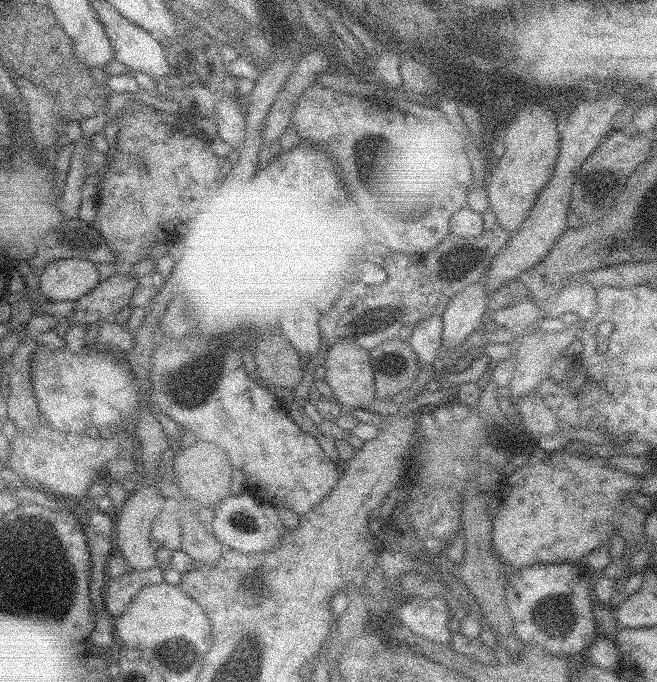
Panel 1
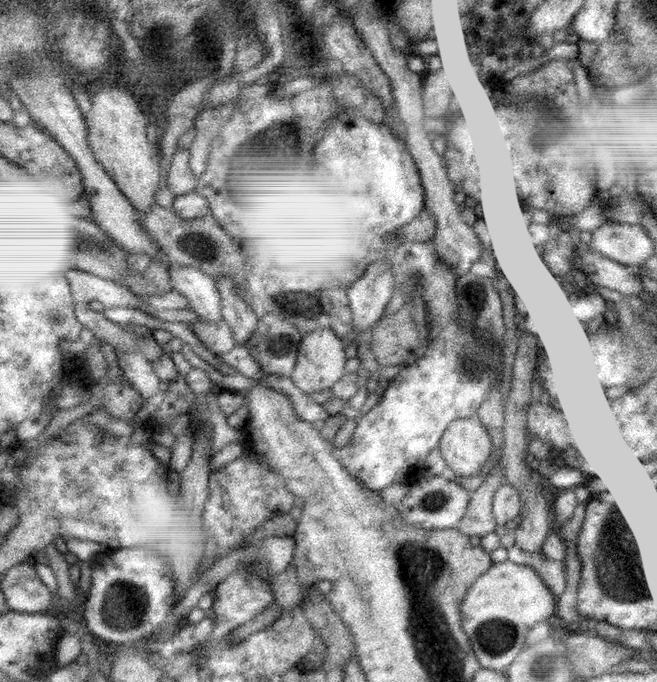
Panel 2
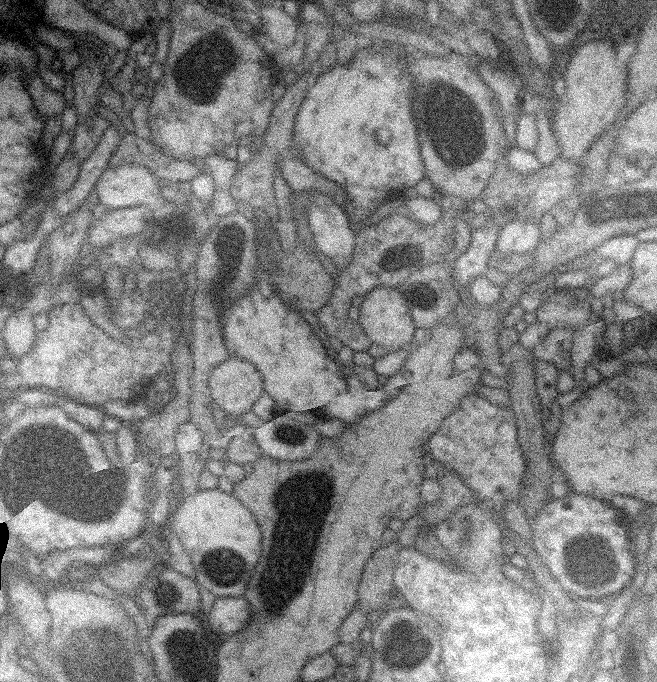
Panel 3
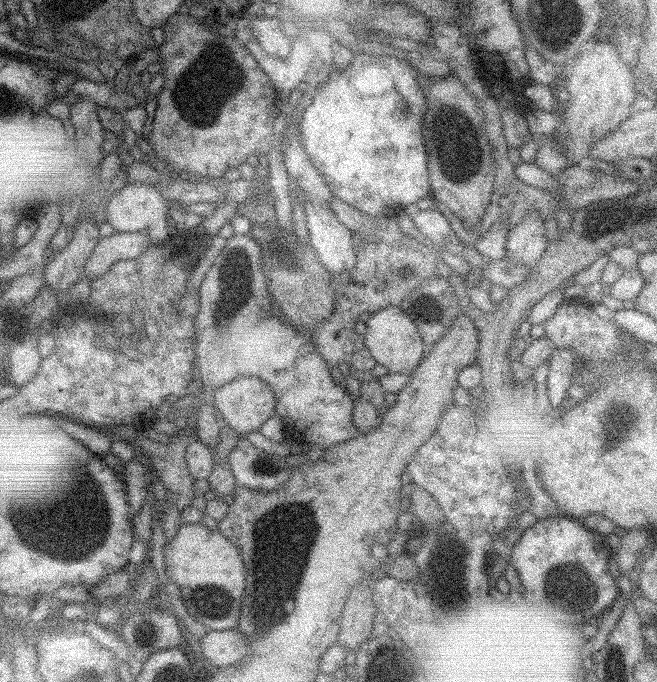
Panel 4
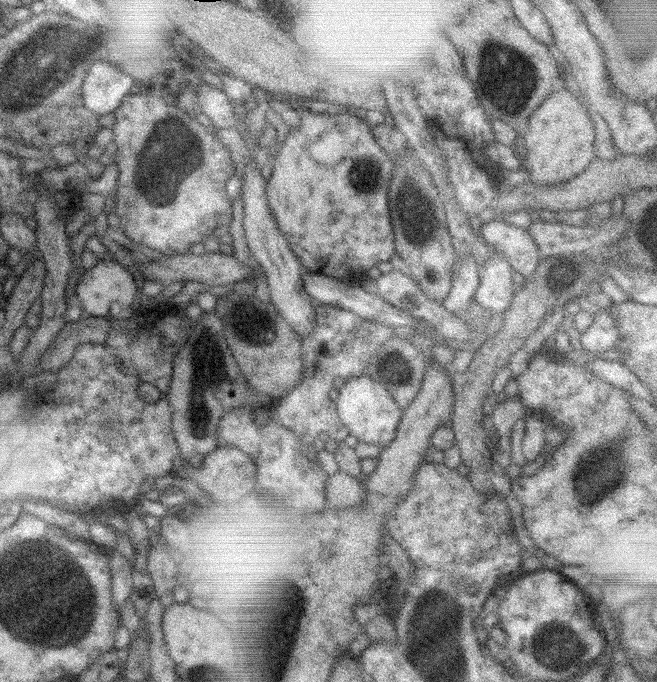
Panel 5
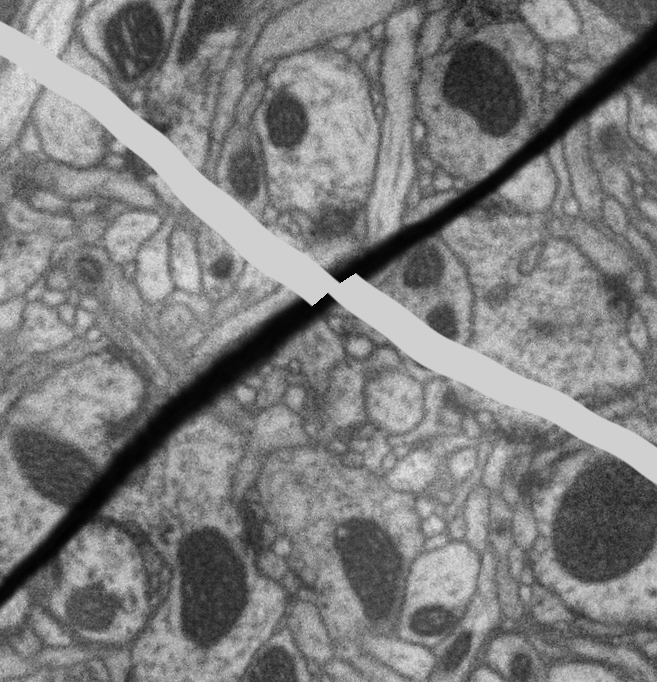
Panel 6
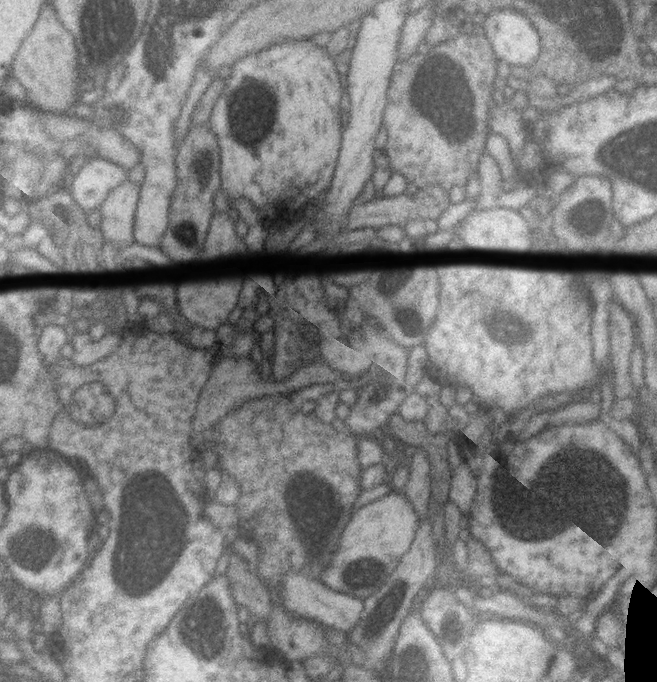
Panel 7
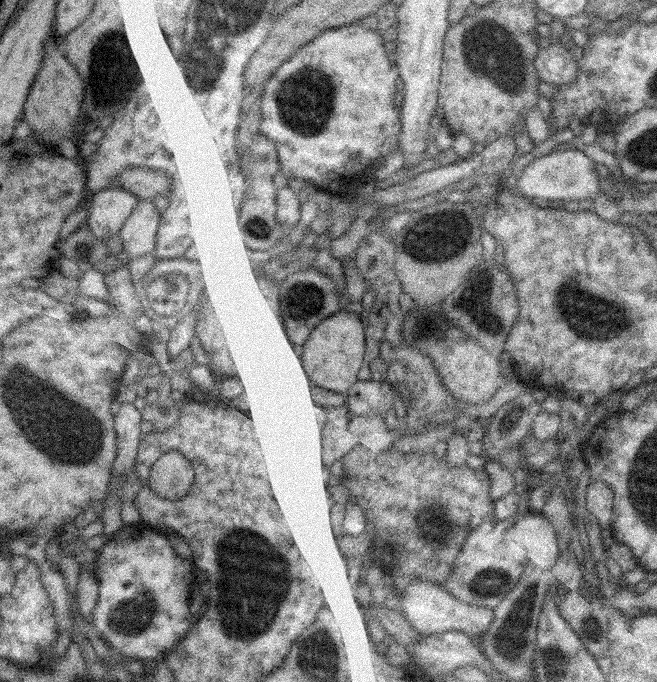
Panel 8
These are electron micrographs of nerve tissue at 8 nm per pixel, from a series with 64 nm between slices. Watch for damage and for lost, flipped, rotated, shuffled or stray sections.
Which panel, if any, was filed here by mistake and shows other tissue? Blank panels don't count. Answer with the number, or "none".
none

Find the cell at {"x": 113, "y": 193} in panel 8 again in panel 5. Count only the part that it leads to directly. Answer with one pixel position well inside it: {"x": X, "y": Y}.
{"x": 512, "y": 242}

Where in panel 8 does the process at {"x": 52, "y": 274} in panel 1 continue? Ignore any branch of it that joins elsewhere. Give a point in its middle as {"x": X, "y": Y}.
{"x": 571, "y": 175}

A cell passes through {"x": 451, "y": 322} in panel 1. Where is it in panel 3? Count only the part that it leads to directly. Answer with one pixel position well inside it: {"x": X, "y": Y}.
{"x": 518, "y": 237}

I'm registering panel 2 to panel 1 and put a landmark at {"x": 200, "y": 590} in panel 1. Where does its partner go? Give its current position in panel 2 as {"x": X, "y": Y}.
{"x": 474, "y": 569}

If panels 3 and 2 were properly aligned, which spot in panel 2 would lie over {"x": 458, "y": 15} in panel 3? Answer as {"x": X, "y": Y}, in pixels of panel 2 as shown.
{"x": 260, "y": 61}

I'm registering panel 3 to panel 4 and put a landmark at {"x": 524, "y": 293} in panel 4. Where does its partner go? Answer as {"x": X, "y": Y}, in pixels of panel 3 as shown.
{"x": 519, "y": 280}

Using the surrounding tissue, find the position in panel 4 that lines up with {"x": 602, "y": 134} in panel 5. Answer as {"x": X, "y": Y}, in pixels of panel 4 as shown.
{"x": 646, "y": 84}

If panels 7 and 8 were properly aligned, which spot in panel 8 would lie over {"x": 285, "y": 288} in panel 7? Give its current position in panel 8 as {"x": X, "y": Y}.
{"x": 373, "y": 322}

